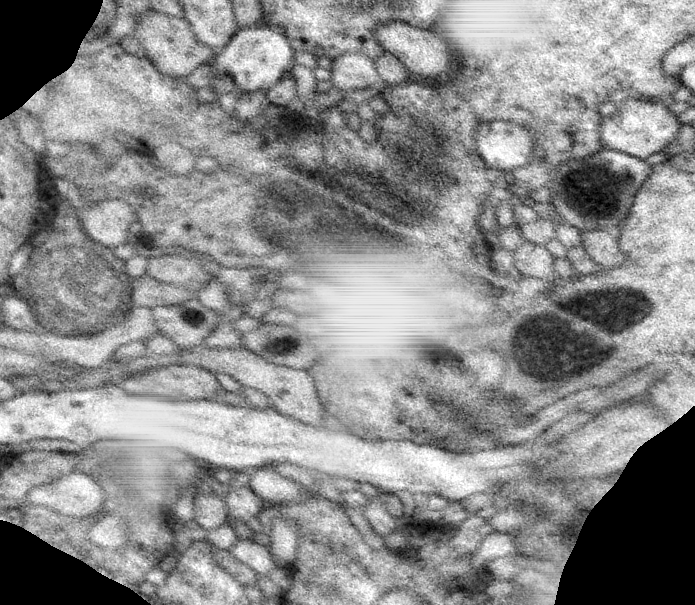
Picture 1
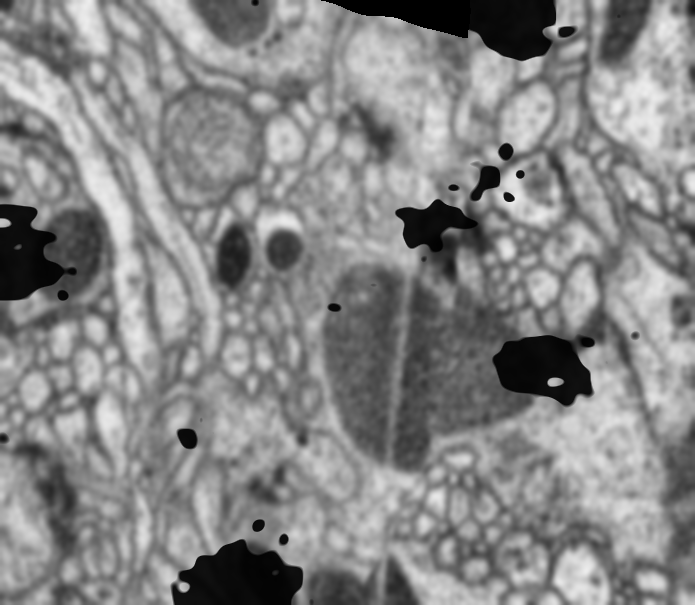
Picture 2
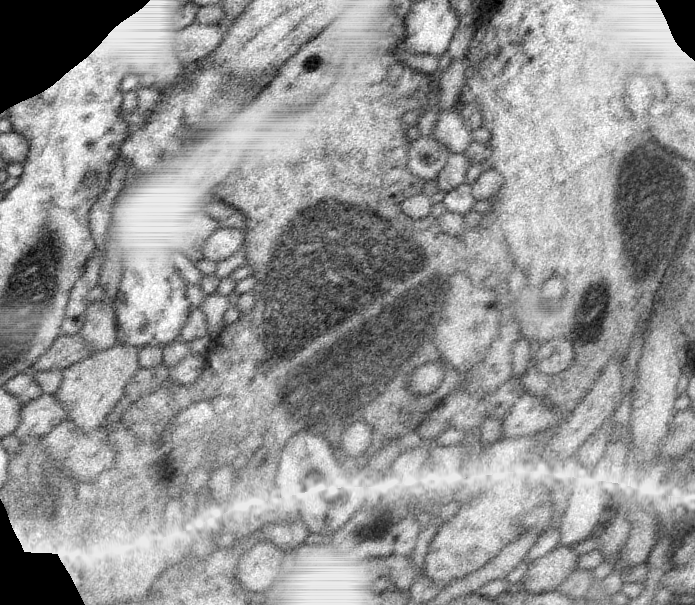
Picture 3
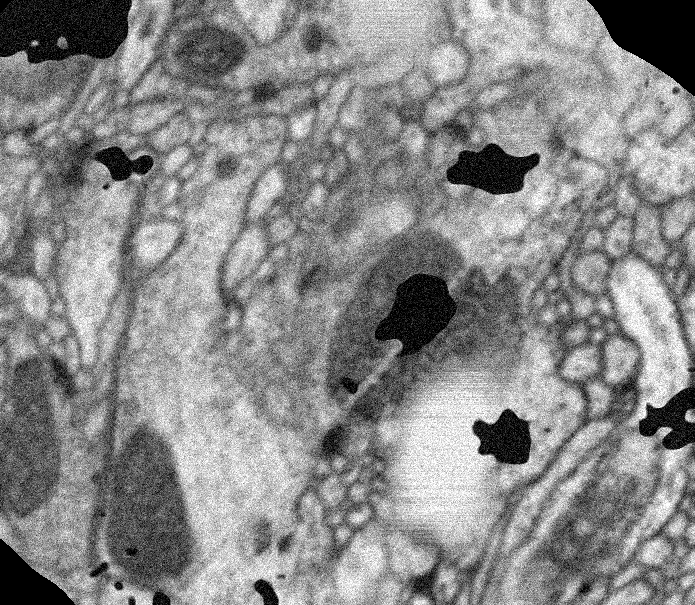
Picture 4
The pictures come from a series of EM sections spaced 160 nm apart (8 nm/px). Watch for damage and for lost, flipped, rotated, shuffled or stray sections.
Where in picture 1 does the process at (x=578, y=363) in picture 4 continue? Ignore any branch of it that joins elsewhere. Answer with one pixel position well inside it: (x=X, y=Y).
(x=354, y=70)

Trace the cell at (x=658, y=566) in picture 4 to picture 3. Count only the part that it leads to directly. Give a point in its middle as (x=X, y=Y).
(x=192, y=43)

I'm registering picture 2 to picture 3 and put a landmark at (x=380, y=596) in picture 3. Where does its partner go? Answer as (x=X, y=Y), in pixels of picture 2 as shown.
(x=177, y=213)

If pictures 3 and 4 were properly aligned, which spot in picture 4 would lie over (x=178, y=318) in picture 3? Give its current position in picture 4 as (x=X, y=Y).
(x=598, y=273)

